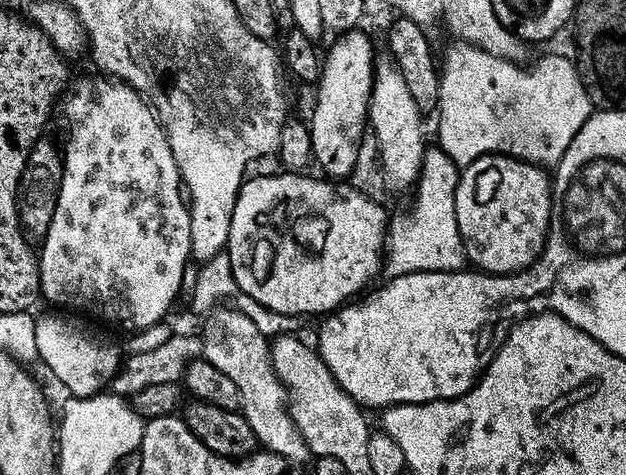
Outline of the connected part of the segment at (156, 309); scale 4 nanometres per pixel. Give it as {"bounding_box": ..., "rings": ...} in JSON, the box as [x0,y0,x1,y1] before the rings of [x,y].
{"bounding_box":[38,77,192,333],"rings":[[[97,77],[98,79],[82,79],[78,84],[75,82],[73,86],[69,88],[68,94],[64,99],[64,107],[66,103],[66,123],[70,126],[70,136],[66,139],[66,145],[64,143],[64,150],[62,151],[63,161],[63,175],[60,181],[58,200],[56,201],[55,215],[52,217],[51,224],[47,227],[47,233],[45,238],[41,240],[42,251],[40,247],[40,254],[38,255],[38,276],[40,277],[40,295],[44,300],[47,299],[50,303],[55,303],[55,308],[66,309],[62,307],[71,307],[74,311],[83,311],[86,315],[95,315],[98,319],[103,319],[106,323],[115,323],[118,327],[123,327],[126,333],[133,333],[135,331],[143,330],[146,326],[154,325],[167,318],[166,310],[169,309],[173,303],[174,298],[180,295],[182,291],[182,278],[186,272],[188,264],[191,262],[192,256],[190,253],[190,208],[187,200],[184,198],[184,184],[182,182],[182,174],[178,171],[176,165],[176,157],[172,157],[172,149],[168,145],[166,140],[166,131],[162,127],[162,124],[158,122],[158,116],[154,114],[154,108],[146,102],[143,96],[138,92],[132,90],[126,83],[120,83],[110,77]]]}

